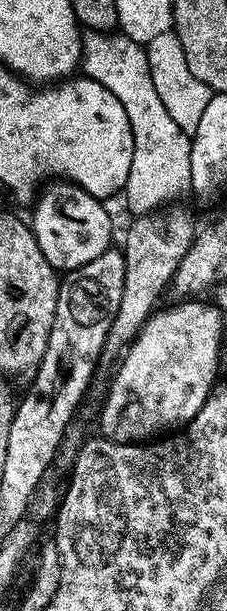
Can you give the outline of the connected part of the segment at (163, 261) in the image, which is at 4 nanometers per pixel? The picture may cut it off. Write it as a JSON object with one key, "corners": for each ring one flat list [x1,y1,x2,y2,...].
{"corners":[[173,205,156,213,136,216,132,220,134,223,125,231,123,297,119,300,119,313,115,313,115,321,111,321,111,329,107,333,103,352,106,360,116,360,122,348,137,338,149,316,158,310,157,302,164,297,165,291,167,295,170,290,179,269,179,261,183,261,187,249,193,244,199,223,193,220,193,215,187,208,179,206,181,205]]}

